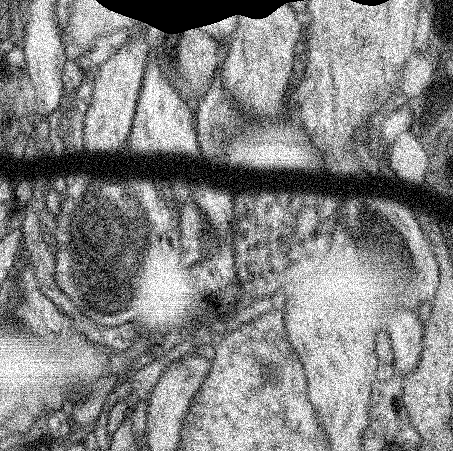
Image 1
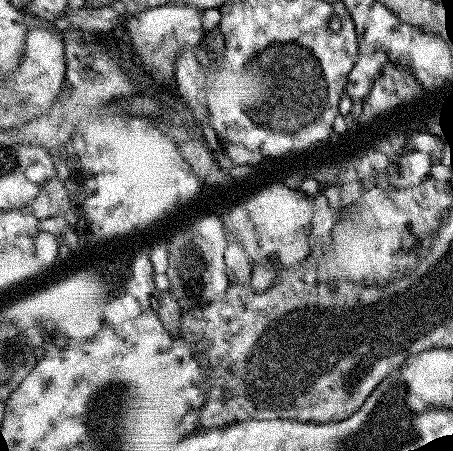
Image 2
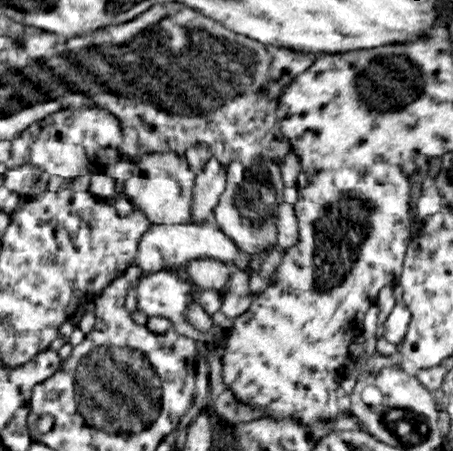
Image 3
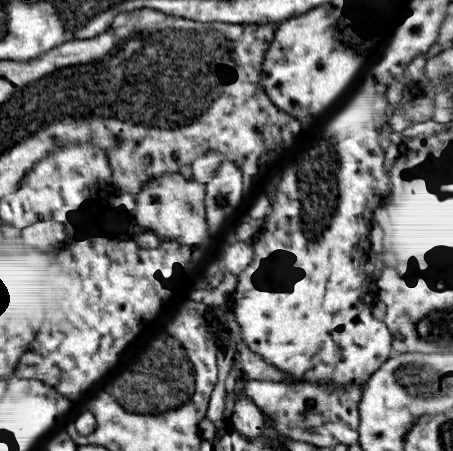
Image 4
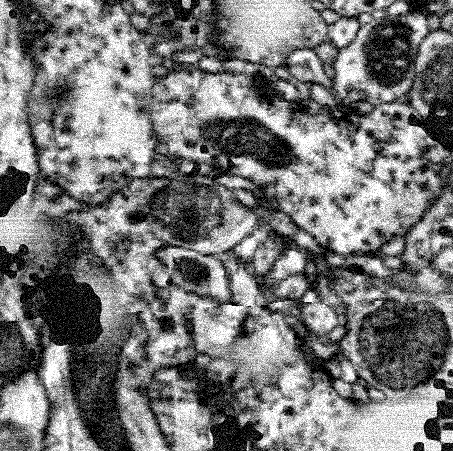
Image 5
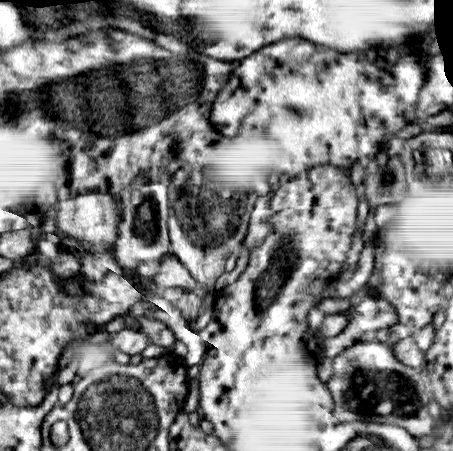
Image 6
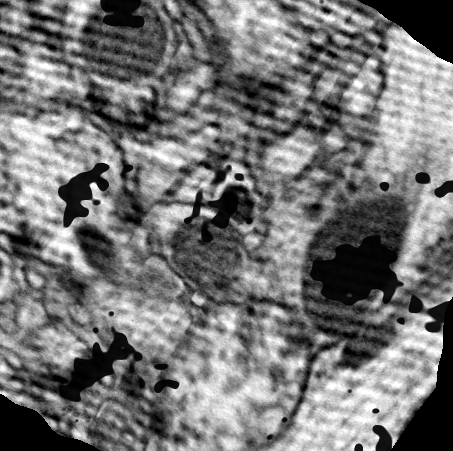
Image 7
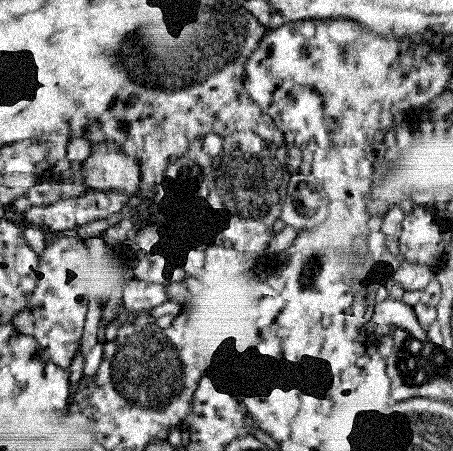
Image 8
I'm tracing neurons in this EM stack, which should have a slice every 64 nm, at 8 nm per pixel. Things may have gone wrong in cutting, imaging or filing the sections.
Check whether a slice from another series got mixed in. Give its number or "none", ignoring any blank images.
1

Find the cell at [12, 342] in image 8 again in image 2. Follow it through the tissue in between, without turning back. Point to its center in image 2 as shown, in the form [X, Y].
[380, 34]

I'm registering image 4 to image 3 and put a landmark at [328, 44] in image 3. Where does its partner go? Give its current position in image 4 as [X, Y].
[287, 5]

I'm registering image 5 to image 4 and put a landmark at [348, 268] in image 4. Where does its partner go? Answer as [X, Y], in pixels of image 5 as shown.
[316, 129]

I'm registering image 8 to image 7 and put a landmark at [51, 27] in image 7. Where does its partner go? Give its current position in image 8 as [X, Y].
[181, 444]

